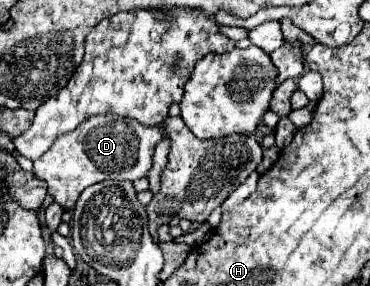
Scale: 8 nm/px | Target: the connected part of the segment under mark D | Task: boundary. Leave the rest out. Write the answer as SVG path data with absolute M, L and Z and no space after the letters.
M98 115L88 117L72 133L60 135L52 147L34 161L34 175L48 183L48 193L60 203L66 211L72 211L80 193L100 181L108 179L128 179L136 181L146 177L152 167L154 147L160 139L166 137L162 127L144 127L138 121L116 117L116 115Z

